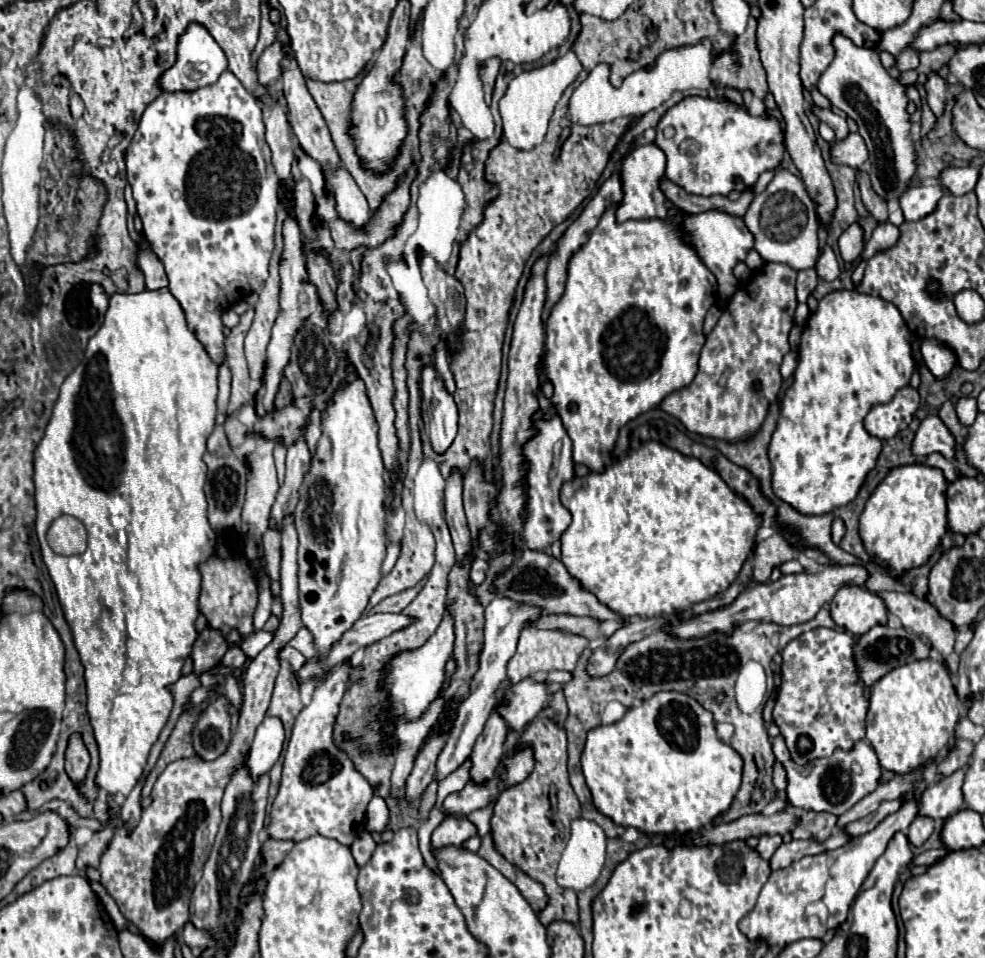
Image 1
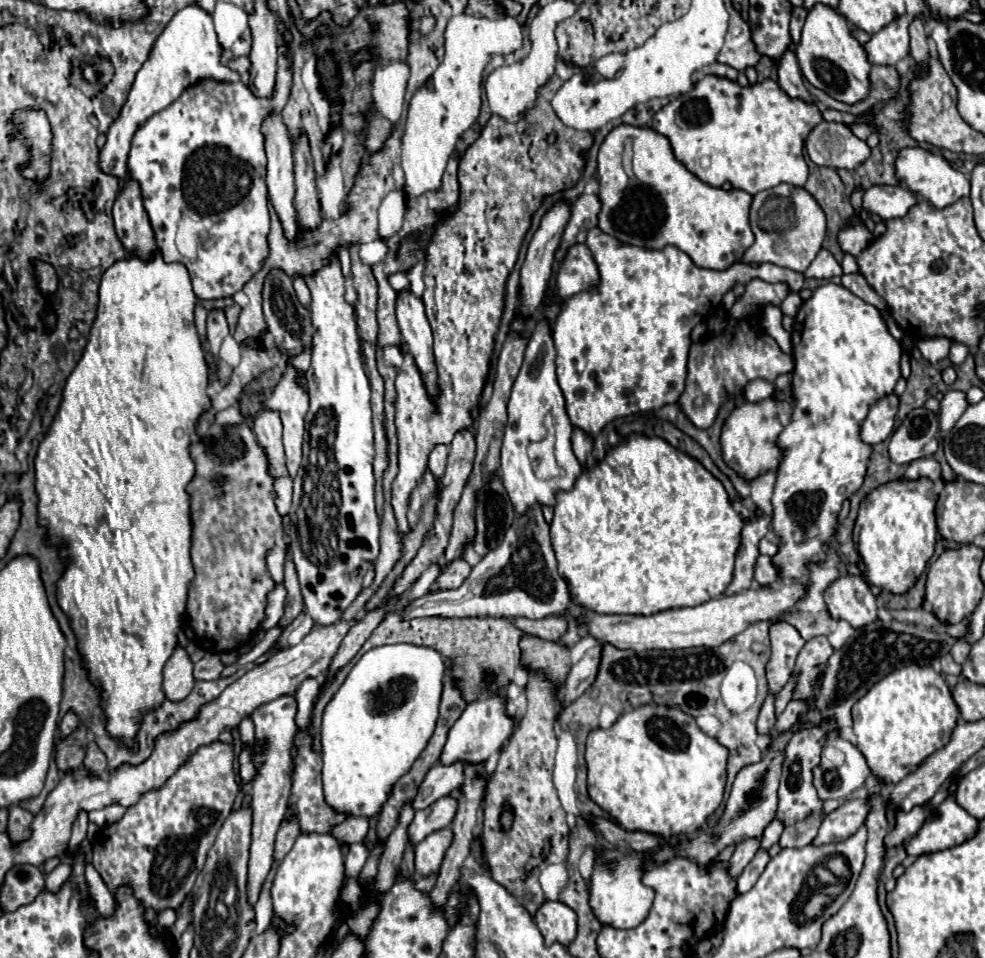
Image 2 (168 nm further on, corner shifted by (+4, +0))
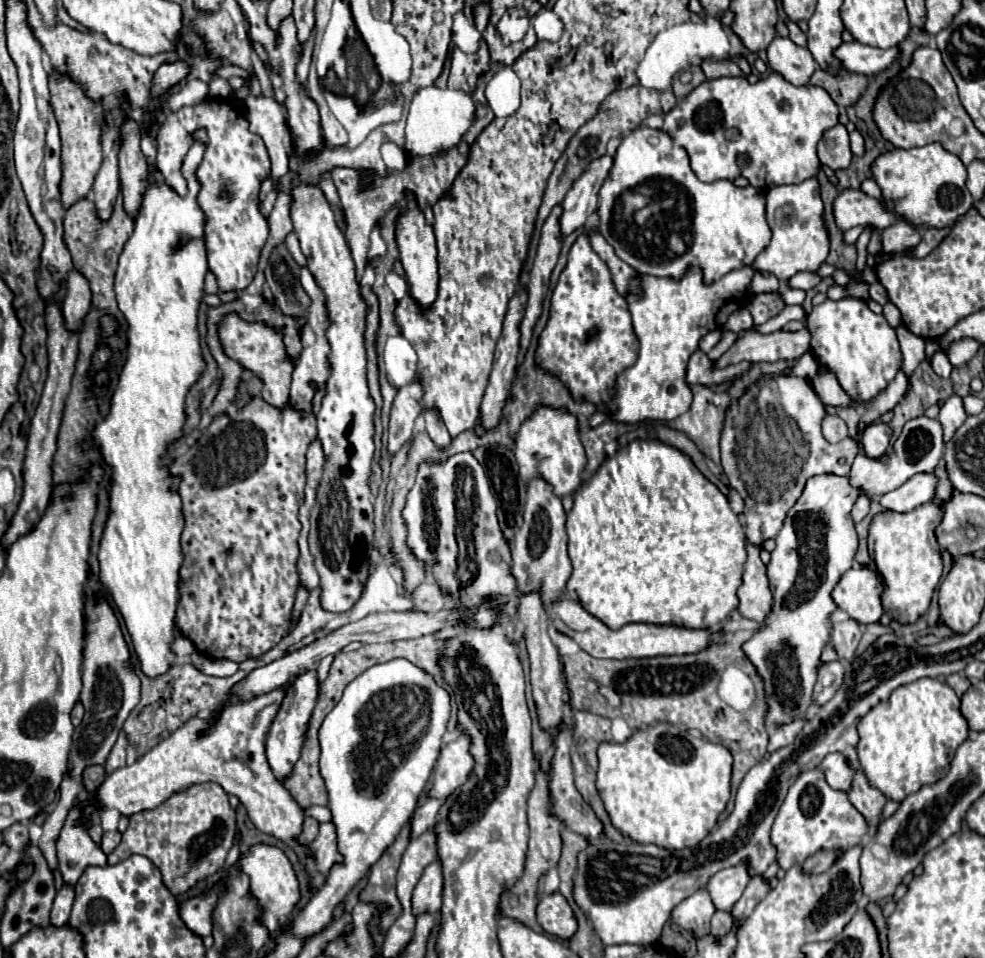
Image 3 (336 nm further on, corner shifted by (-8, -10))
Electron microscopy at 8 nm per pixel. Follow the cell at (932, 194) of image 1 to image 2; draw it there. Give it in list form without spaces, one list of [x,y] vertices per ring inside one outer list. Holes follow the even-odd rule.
[[[872,185],[862,195],[862,209],[882,217],[884,221],[892,217],[902,217],[916,203],[916,197],[908,193],[902,185]]]

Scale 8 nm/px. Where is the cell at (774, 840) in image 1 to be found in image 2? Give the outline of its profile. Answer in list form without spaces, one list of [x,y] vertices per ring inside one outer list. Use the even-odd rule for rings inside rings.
[[[744,841],[744,843],[740,843],[740,845],[736,845],[736,849],[734,849],[734,853],[732,853],[732,857],[730,857],[730,861],[728,861],[728,877],[730,879],[736,879],[740,873],[742,873],[742,869],[752,861],[752,857],[756,855],[756,851],[758,851],[758,847],[760,847],[760,841]]]

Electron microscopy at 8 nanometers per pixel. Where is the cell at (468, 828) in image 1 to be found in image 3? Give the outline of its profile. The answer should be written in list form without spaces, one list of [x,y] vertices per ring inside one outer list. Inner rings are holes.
[[[436,859],[424,869],[414,889],[414,895],[412,895],[414,915],[424,913],[424,911],[436,915],[442,903],[442,889],[444,889],[444,875],[440,871],[440,859]]]

